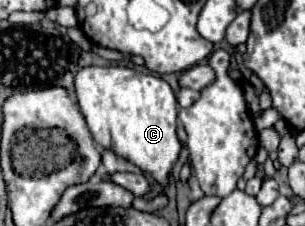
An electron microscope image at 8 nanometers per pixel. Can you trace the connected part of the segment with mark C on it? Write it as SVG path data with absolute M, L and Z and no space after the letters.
M88 66L78 72L74 84L82 114L100 148L112 150L132 162L166 188L170 170L182 150L182 142L176 134L178 104L170 84L160 76L142 74L128 66Z

